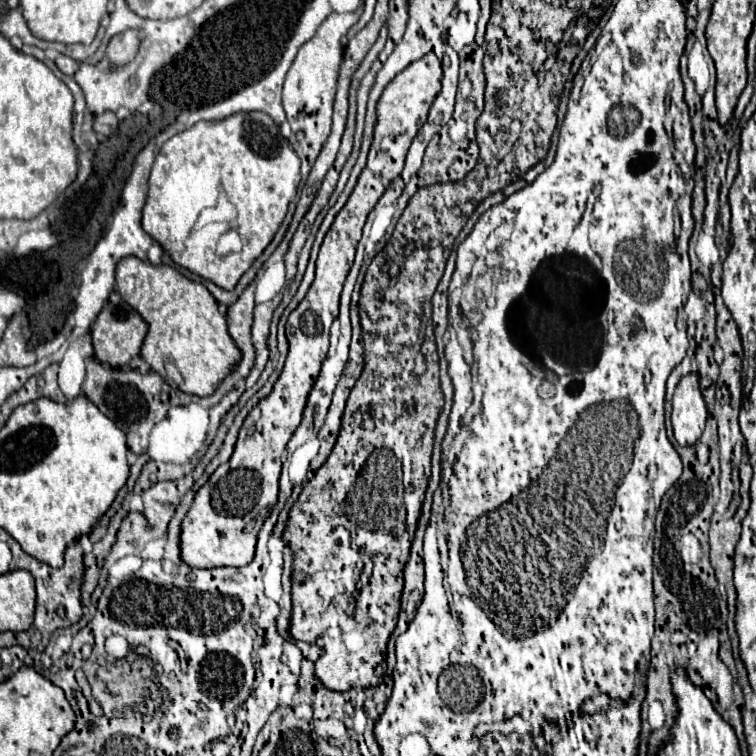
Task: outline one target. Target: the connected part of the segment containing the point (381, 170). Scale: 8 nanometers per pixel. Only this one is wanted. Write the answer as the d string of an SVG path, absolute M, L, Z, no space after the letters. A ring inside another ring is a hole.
M434 52L406 66L384 88L376 104L374 138L368 152L368 162L352 190L346 206L336 214L316 260L316 278L304 300L288 316L288 356L280 378L272 392L262 398L246 416L232 458L220 464L208 482L194 494L192 506L182 520L180 558L190 568L220 568L246 566L254 558L256 536L278 500L278 478L282 470L282 454L294 430L302 420L306 398L320 374L330 344L330 326L338 316L342 284L354 262L356 244L362 236L366 216L384 194L388 184L402 172L406 152L416 136L422 120L428 116L432 100L440 92L442 66Z

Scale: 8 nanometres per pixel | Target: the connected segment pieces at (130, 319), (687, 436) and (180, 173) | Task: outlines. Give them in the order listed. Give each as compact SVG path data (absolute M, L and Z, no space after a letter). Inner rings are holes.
M112 292L106 306L100 310L98 318L94 320L90 334L92 334L92 346L94 346L96 360L112 368L118 368L118 366L128 364L134 356L140 354L140 348L146 336L146 322L138 316L138 312L130 304L126 304L116 292Z
M690 374L682 378L672 398L672 428L676 442L680 446L694 446L704 432L706 418L708 410L700 394L698 376Z
M238 112L238 114L232 114L232 116L224 118L224 120L212 120L212 122L202 120L202 122L196 122L194 126L186 128L184 132L178 132L178 134L172 136L168 142L164 142L164 146L160 148L160 152L158 152L154 164L152 164L152 170L150 170L150 178L148 178L148 198L146 198L146 204L144 204L144 208L142 208L142 228L164 248L166 254L170 254L170 258L172 258L178 266L182 266L182 268L186 268L186 270L190 270L190 272L206 278L206 280L212 280L216 286L228 290L228 288L234 288L234 286L236 286L236 280L240 280L240 276L252 266L252 262L254 262L254 260L264 252L264 248L272 242L278 226L282 224L282 220L284 220L284 216L286 216L286 210L288 210L290 200L296 196L298 182L300 182L300 158L296 156L296 152L292 150L292 146L288 144L288 140L280 134L278 126L274 124L274 120L272 120L268 114L264 114L264 112ZM220 182L222 182L222 188L226 188L230 200L232 200L236 206L228 200L228 196L224 196L224 192L220 192L220 200L218 200L218 190L216 190L216 188L220 188ZM236 208L238 208L236 230L238 230L240 238L242 238L244 248L242 248L240 254L230 254L230 256L220 258L220 256L216 256L216 248L220 238L233 226L233 222L236 220Z

